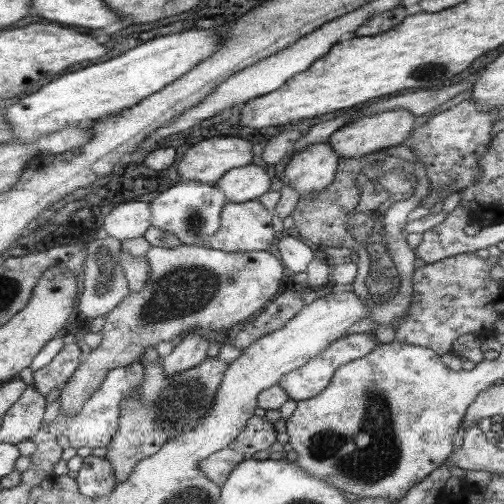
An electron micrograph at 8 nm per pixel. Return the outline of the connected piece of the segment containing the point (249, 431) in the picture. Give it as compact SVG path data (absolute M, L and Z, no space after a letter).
M254 415L246 425L245 432L241 433L236 440L230 442L225 449L209 455L205 461L201 462L200 469L205 472L210 480L213 480L221 487L229 480L229 476L237 468L238 464L242 461L253 459L256 452L274 450L274 442L278 442L278 430L274 429L274 422L270 422L265 416Z

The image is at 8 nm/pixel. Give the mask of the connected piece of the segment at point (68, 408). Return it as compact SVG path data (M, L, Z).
M182 245L172 249L151 247L145 258L152 271L145 289L133 292L106 315L102 344L87 356L61 391L60 414L83 412L86 402L101 389L110 371L135 364L150 346L195 332L213 334L250 320L276 294L284 274L282 262L268 251L225 252L200 245Z

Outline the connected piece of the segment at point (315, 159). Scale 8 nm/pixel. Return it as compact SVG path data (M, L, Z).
M326 142L310 144L292 154L292 160L286 165L284 170L285 180L294 188L298 194L309 194L325 189L337 174L337 168L340 164L341 156L333 150L333 147Z

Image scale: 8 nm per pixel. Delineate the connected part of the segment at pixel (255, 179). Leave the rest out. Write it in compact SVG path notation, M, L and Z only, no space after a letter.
M250 163L229 170L217 183L228 196L228 203L249 202L270 191L270 176L264 168Z

